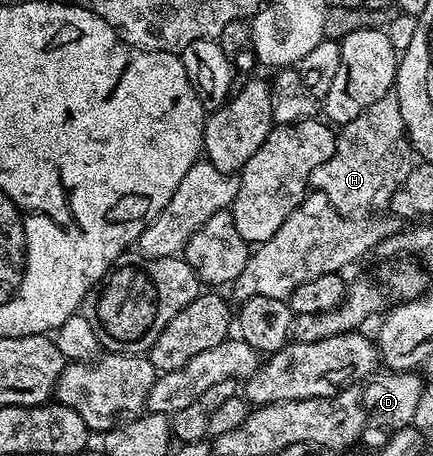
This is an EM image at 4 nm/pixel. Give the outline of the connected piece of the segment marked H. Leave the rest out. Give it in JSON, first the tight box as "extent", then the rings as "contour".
{"extent":[309,93,414,217],"contour":[[[395,93],[382,97],[382,101],[374,101],[366,113],[362,113],[354,121],[343,124],[335,132],[336,152],[326,162],[318,165],[314,173],[310,173],[309,184],[315,190],[326,193],[330,205],[338,213],[349,217],[364,217],[369,213],[380,213],[387,208],[389,201],[398,193],[398,185],[410,177],[414,166],[414,148],[412,140],[408,138],[408,130],[402,121],[402,105]]]}

